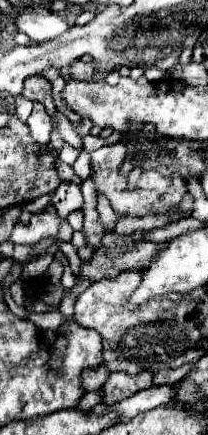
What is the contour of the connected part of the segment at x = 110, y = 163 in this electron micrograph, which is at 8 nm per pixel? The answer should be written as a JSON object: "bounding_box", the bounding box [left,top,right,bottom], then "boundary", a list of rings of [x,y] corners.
{"bounding_box":[90,143,186,217],"boundary":[[[114,143],[114,145],[106,145],[94,153],[90,153],[92,157],[92,181],[98,189],[98,193],[106,195],[108,201],[112,203],[112,209],[122,217],[122,215],[152,215],[152,213],[158,213],[158,211],[166,211],[172,203],[178,203],[182,199],[182,195],[186,193],[186,183],[180,175],[174,175],[174,177],[162,177],[158,175],[156,171],[150,171],[146,175],[140,177],[138,185],[134,191],[128,191],[126,189],[126,177],[122,177],[118,173],[124,157],[126,157],[126,147],[122,143]]]}

